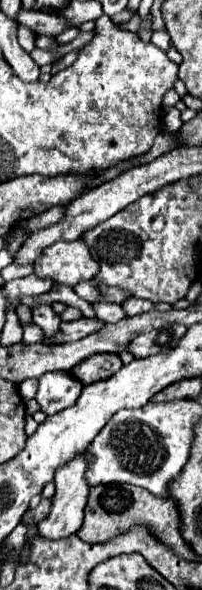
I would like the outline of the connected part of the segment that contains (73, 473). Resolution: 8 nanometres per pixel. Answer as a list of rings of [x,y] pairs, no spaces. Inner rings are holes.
[[[82,453],[78,459],[74,459],[74,463],[58,469],[58,475],[54,479],[54,507],[50,515],[38,523],[38,535],[58,541],[80,529],[88,497],[88,483],[84,481],[86,467],[88,457]]]

